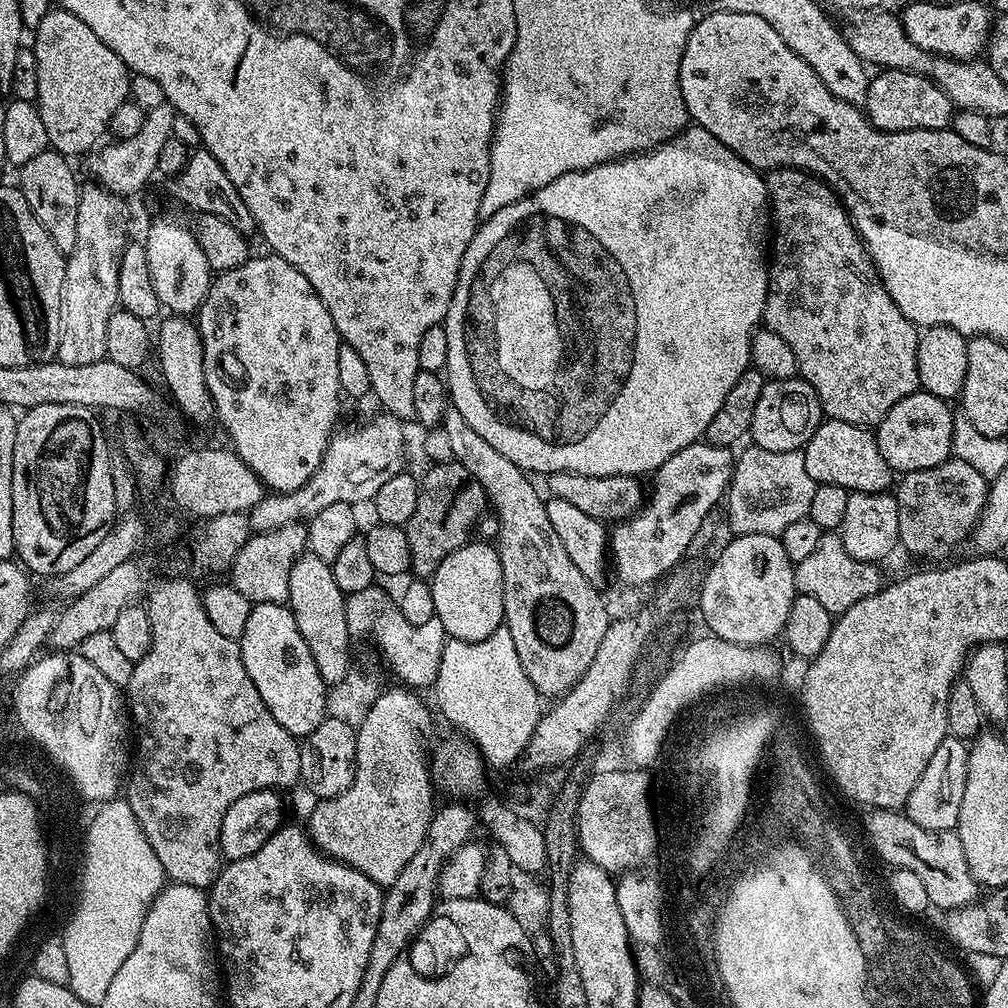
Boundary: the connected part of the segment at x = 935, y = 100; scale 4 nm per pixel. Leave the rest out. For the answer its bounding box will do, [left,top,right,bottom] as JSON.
[862,68,954,132]

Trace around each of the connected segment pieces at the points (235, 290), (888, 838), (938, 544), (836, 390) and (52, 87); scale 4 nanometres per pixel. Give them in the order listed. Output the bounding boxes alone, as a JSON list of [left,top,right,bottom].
[[198,255,342,493],[864,808,982,910],[894,458,989,562],[763,168,921,428],[34,7,129,158]]

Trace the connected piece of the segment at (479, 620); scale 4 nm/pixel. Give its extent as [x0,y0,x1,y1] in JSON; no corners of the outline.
[430,544,504,642]

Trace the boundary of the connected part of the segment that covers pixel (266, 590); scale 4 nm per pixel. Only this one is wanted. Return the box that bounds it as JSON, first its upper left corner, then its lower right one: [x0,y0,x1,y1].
[230,523,308,604]

